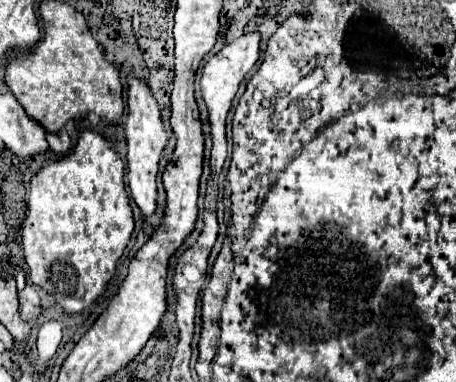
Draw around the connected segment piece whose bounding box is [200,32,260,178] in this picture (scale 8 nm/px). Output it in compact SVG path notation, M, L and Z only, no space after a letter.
M252 32L246 34L230 44L226 44L216 56L212 56L204 68L202 68L202 78L200 78L200 88L202 88L202 98L208 108L208 122L212 130L212 152L210 152L210 178L218 178L222 164L226 160L226 116L232 106L232 100L238 92L240 82L244 80L246 72L252 70L252 66L258 62L258 52L260 52L260 34Z

